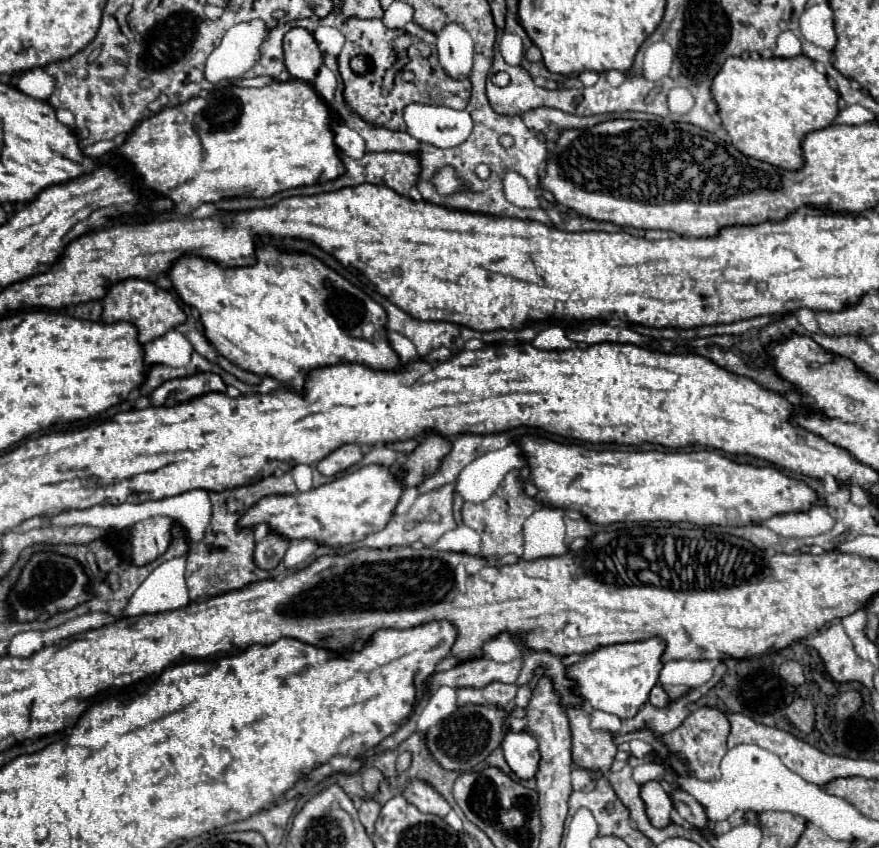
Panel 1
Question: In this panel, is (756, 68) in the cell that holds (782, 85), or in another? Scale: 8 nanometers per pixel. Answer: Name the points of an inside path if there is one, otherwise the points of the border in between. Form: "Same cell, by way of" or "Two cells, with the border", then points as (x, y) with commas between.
Same cell, by way of (768, 85), (749, 75)

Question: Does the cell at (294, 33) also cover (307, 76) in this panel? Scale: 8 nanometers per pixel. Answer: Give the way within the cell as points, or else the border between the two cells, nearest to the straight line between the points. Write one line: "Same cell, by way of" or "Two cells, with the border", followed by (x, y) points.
Same cell, by way of (303, 55)

